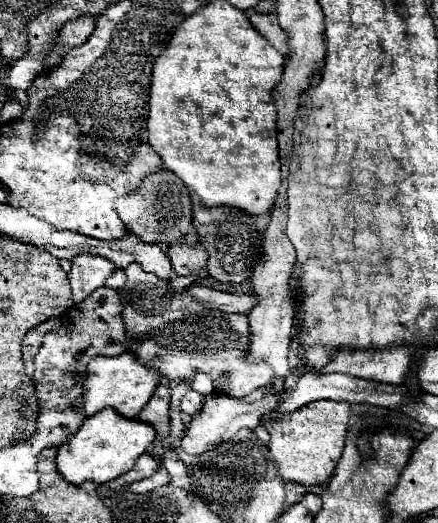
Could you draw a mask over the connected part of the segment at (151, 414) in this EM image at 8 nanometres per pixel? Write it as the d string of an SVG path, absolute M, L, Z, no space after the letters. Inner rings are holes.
M157 385L151 401L143 407L143 411L135 417L157 431L157 439L165 439L169 435L169 399L171 391L167 385Z

